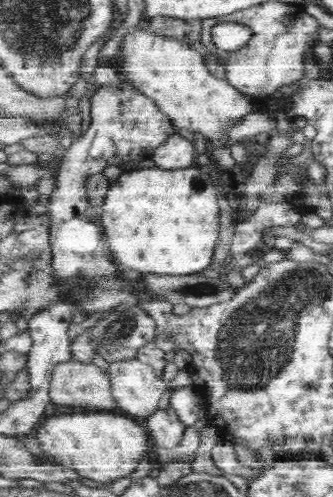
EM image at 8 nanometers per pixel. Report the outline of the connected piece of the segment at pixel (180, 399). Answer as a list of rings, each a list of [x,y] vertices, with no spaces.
[[[191,387],[173,390],[169,405],[177,420],[186,428],[193,428],[206,415],[200,396]]]

